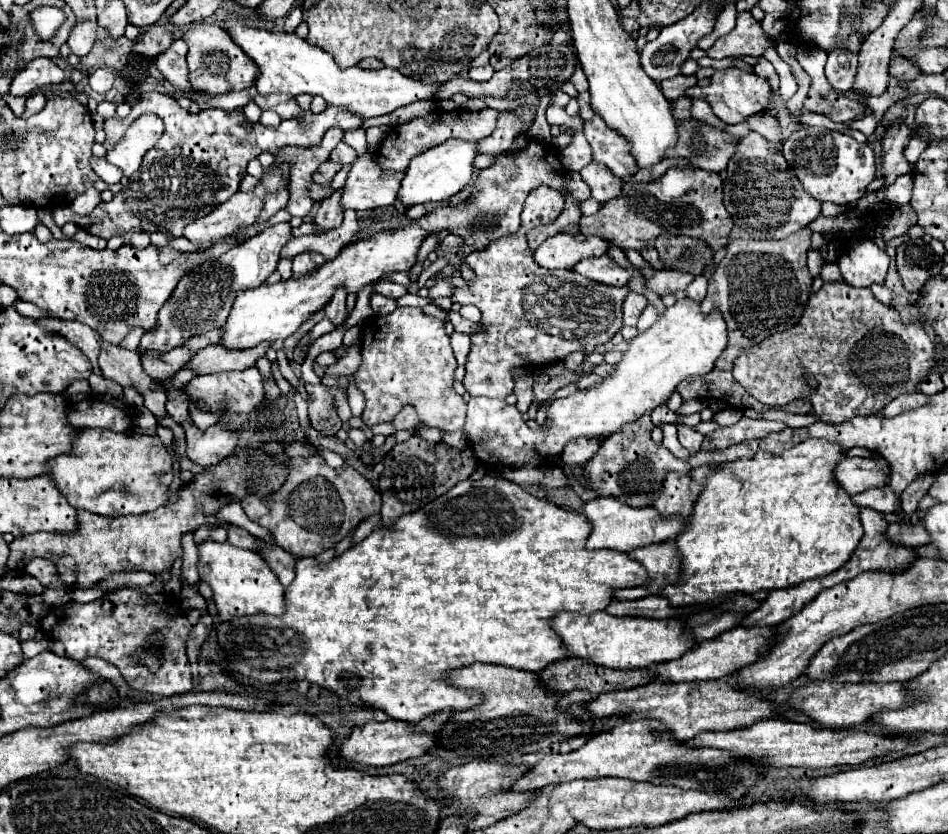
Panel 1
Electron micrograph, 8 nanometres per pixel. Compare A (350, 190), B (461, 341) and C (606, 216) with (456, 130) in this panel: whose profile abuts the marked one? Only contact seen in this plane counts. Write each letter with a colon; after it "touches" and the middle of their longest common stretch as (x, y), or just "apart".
A: touches (384, 167)
B: apart
C: apart

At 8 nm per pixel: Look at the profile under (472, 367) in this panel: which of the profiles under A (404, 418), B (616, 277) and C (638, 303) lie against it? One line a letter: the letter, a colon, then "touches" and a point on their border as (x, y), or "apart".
A: apart
B: touches (595, 281)
C: touches (621, 308)

